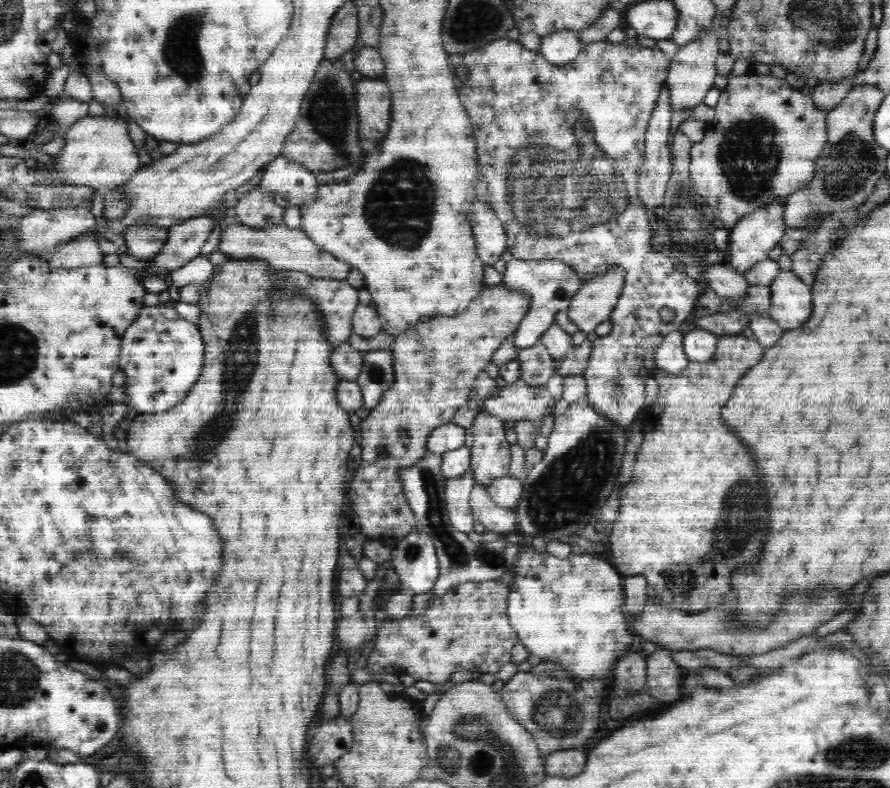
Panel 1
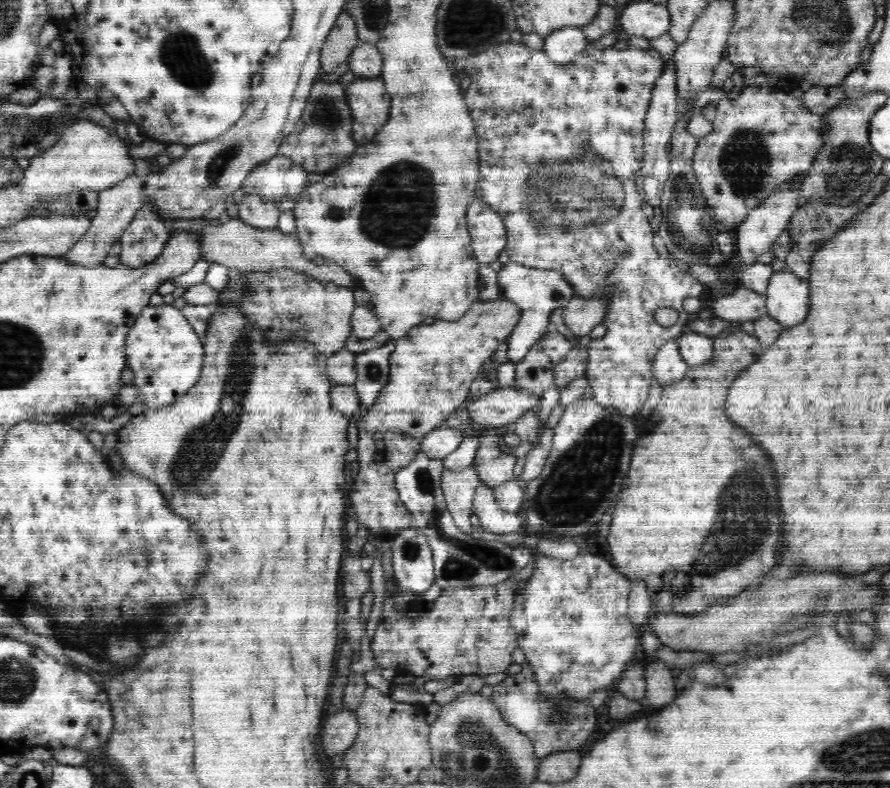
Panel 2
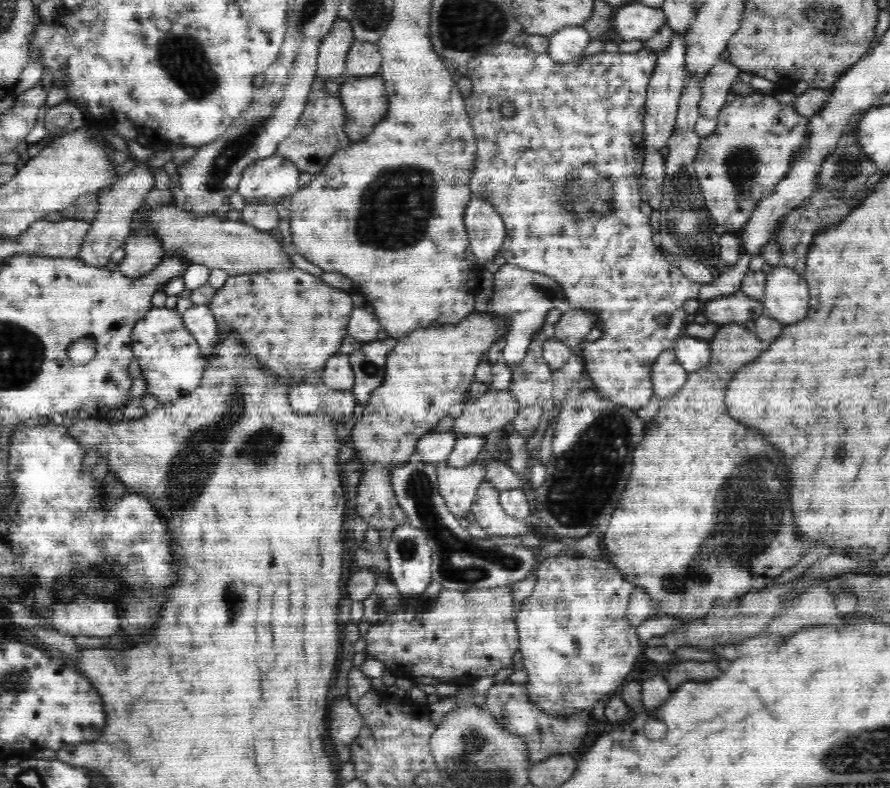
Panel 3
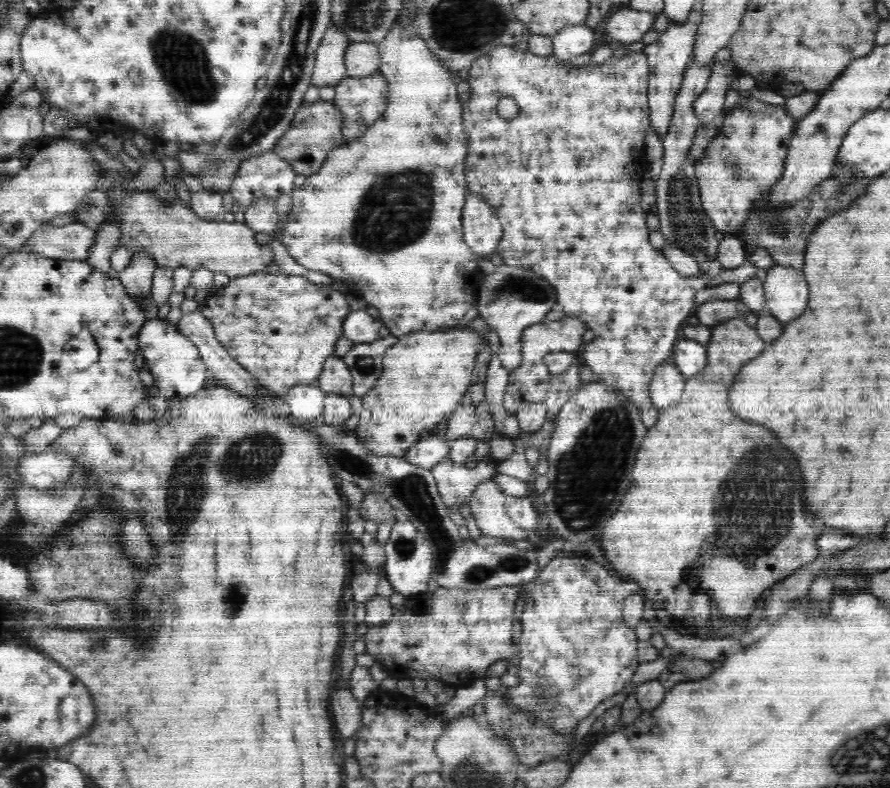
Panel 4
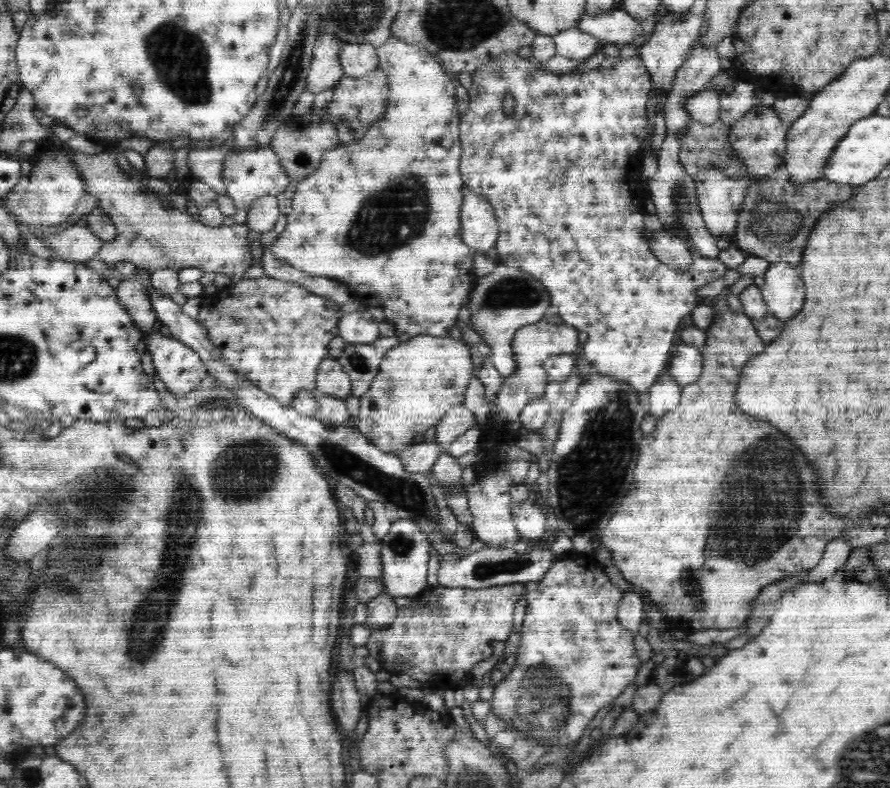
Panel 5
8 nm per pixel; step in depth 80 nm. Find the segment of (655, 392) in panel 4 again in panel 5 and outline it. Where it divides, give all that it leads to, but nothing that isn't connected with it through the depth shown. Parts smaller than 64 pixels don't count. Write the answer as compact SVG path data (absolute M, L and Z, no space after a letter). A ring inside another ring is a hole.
M667 368L662 370L660 376L656 378L656 382L652 384L648 391L646 399L644 400L644 408L650 406L648 412L652 414L652 417L660 420L666 412L670 412L670 410L674 410L678 406L680 392L683 389L680 386L680 384L674 382L669 377Z

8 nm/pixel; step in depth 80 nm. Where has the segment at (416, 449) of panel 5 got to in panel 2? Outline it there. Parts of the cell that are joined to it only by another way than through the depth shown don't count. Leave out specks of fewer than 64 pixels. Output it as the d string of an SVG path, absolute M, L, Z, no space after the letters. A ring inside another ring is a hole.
M443 424L430 431L422 439L420 454L425 454L432 459L446 458L450 452L454 452L458 448L464 436L465 434L462 430Z

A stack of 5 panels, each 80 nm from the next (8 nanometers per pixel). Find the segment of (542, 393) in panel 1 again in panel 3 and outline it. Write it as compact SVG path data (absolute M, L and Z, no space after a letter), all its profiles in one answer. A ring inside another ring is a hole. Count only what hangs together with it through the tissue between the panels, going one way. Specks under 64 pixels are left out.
M487 390L480 398L466 400L459 409L454 412L454 423L451 430L458 435L478 434L482 438L488 433L503 429L513 422L519 411L519 401L507 390Z

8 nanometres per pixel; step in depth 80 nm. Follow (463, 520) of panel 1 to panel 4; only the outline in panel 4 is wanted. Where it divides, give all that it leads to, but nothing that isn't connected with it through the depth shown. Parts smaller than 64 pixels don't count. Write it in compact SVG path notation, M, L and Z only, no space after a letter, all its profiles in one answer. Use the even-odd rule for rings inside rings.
M448 458L440 461L431 469L437 482L437 489L443 503L450 509L460 509L459 505L467 500L474 489L495 473L497 464L489 459L477 461L471 469L464 465L456 465Z

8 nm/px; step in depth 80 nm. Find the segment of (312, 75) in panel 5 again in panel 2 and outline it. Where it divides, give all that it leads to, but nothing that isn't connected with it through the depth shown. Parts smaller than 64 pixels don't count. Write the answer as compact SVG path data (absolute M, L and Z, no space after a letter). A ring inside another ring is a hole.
M343 11L335 20L323 47L321 48L321 68L324 73L334 72L342 62L349 59L350 53L360 44L357 25L348 11Z

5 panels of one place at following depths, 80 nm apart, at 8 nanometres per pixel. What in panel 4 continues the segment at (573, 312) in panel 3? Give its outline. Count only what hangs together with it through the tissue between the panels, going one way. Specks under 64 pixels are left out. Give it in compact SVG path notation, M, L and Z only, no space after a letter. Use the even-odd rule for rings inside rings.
M568 318L559 321L545 321L528 328L522 336L522 362L518 368L510 371L508 386L503 396L504 408L510 415L516 414L520 408L530 403L544 403L549 398L551 374L550 369L543 363L543 358L548 352L566 350L574 352L583 344L582 335L586 331L584 320Z

